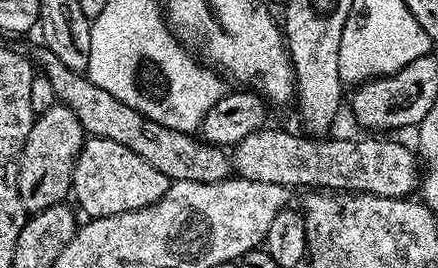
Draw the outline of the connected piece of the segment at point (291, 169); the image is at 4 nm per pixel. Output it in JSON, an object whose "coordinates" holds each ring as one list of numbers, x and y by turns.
{"coordinates":[[265,127,256,132,248,135,244,139,240,139,237,145,233,146,232,149,232,169,235,174,249,181,259,181,260,183,276,183,277,185,285,185,287,187,295,187,294,185,307,185,305,188,310,191,345,191,347,193,371,193,377,197,405,197,409,198,410,193,419,188,420,185,420,161,416,156,415,150,410,149,406,145,401,145,398,141,389,141,389,136,386,135,362,135,359,141,349,141,346,137,334,137,331,136,329,139,319,139,314,135,301,135,297,137,294,133,285,133,282,129,271,129,271,127]]}

